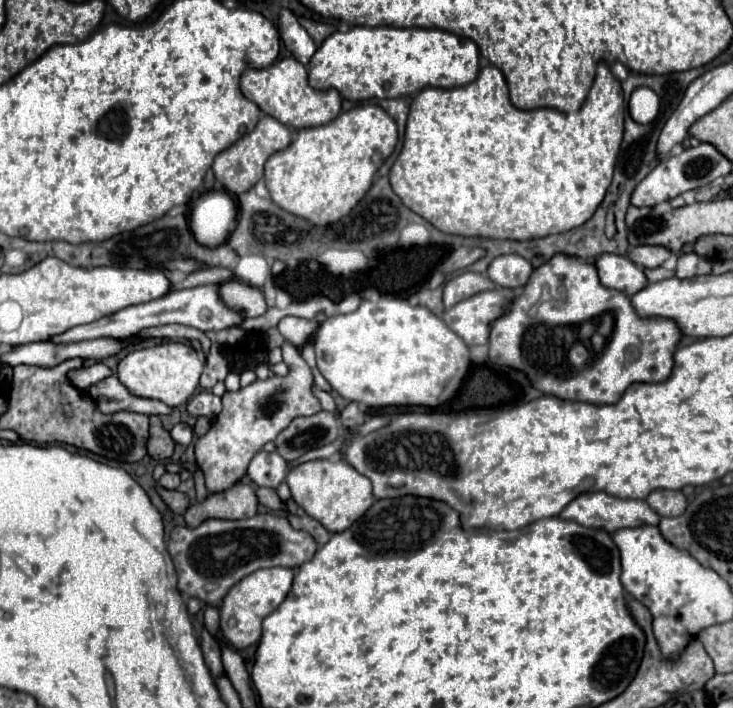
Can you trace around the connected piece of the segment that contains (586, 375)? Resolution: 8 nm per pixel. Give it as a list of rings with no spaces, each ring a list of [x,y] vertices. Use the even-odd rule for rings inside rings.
[[[557,254],[531,274],[527,286],[513,300],[513,306],[509,306],[509,310],[493,322],[489,360],[501,366],[525,370],[537,390],[557,398],[573,398],[579,402],[617,402],[629,382],[637,382],[637,378],[645,378],[645,382],[669,378],[669,370],[673,368],[673,350],[677,348],[679,338],[681,332],[677,326],[665,318],[649,318],[649,322],[641,322],[641,318],[629,310],[629,296],[609,290],[597,282],[597,270],[593,270],[591,262]],[[545,286],[555,300],[541,302],[541,290]]]

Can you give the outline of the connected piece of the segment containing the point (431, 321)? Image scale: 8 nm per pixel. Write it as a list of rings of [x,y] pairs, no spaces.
[[[381,296],[377,302],[363,300],[355,312],[327,318],[315,334],[315,358],[323,378],[349,402],[365,402],[371,408],[383,406],[439,406],[459,388],[469,370],[469,348],[425,306],[411,306],[407,300]]]

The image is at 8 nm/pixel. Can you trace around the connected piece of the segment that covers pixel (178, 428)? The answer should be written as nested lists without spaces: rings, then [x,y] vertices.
[[[175,424],[173,430],[171,430],[171,438],[177,442],[177,444],[191,444],[193,442],[193,430],[187,426],[187,424]]]

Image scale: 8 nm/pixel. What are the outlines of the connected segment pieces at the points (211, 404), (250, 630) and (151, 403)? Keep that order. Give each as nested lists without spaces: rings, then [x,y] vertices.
[[[203,390],[197,396],[189,398],[187,412],[189,412],[189,416],[195,416],[195,418],[199,418],[199,416],[215,418],[221,412],[221,398],[211,394],[209,390]]]
[[[263,568],[249,576],[245,576],[237,586],[229,590],[229,594],[223,600],[221,614],[221,632],[231,642],[233,648],[241,650],[251,644],[255,644],[261,638],[261,622],[265,616],[269,616],[289,594],[291,584],[295,578],[293,568]]]
[[[109,376],[103,382],[91,386],[87,394],[97,402],[101,412],[117,412],[117,410],[133,410],[139,414],[147,416],[161,416],[161,414],[171,414],[173,408],[159,400],[149,400],[149,398],[137,398],[129,394],[129,390],[117,380],[117,376]]]

